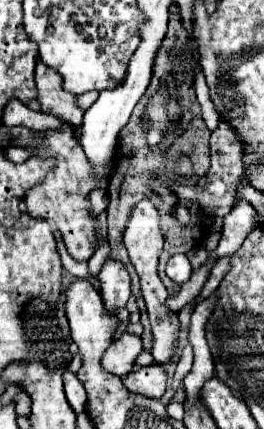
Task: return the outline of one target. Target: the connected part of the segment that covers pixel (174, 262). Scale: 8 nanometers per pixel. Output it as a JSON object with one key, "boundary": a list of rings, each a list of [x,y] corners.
{"boundary":[[[175,255],[169,259],[167,277],[179,285],[191,277],[191,263],[189,263],[187,255]]]}

